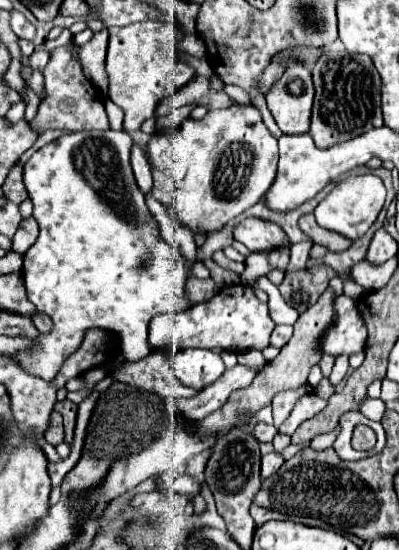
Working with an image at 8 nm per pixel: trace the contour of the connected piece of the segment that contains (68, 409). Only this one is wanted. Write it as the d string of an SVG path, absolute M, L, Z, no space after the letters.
M63 400L55 404L55 410L63 416L63 424L65 424L65 442L69 444L73 440L73 428L75 428L75 412L77 412L77 404L73 404L71 400Z

